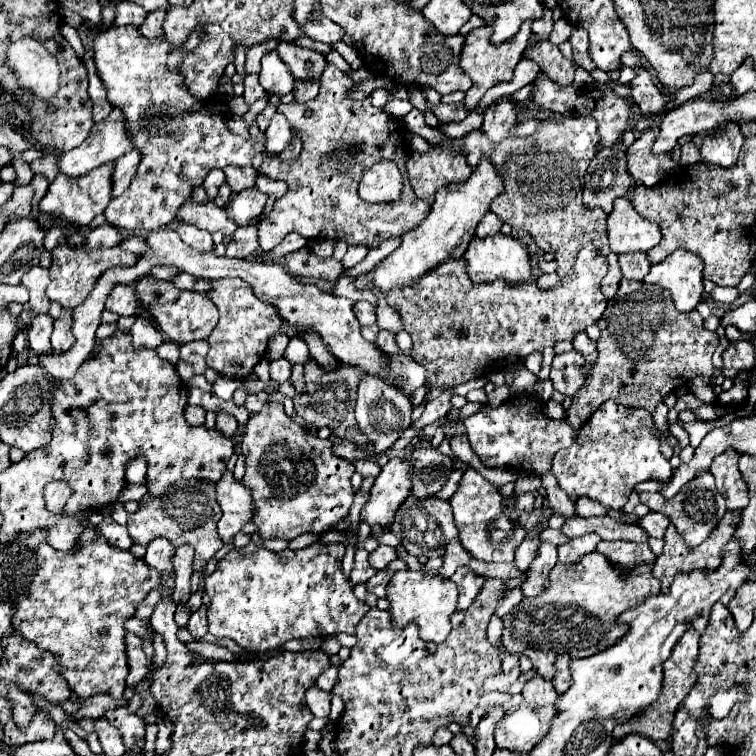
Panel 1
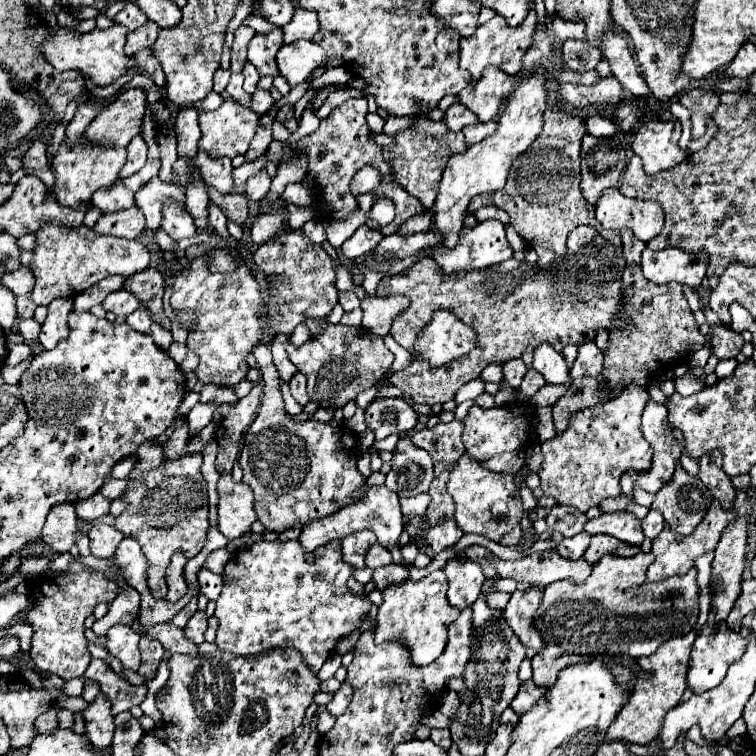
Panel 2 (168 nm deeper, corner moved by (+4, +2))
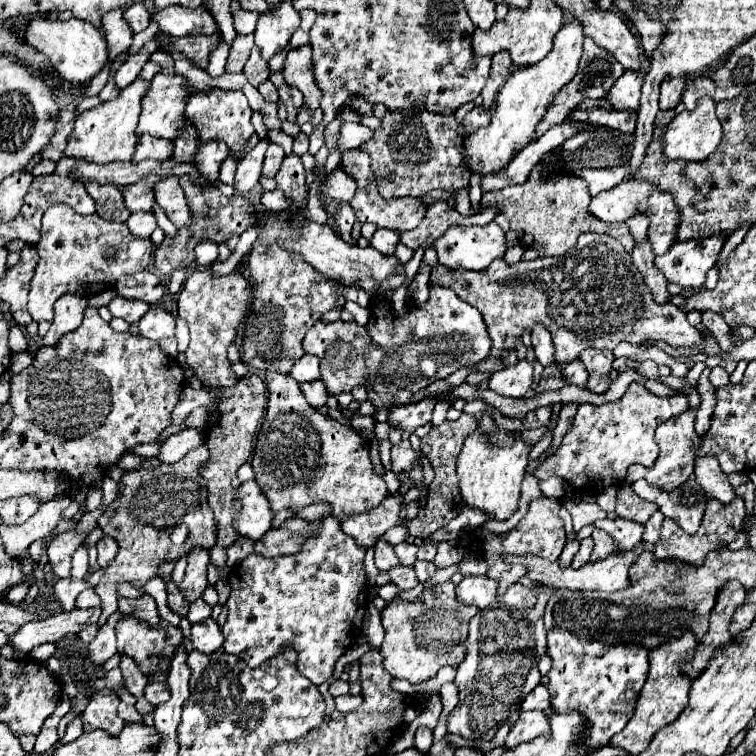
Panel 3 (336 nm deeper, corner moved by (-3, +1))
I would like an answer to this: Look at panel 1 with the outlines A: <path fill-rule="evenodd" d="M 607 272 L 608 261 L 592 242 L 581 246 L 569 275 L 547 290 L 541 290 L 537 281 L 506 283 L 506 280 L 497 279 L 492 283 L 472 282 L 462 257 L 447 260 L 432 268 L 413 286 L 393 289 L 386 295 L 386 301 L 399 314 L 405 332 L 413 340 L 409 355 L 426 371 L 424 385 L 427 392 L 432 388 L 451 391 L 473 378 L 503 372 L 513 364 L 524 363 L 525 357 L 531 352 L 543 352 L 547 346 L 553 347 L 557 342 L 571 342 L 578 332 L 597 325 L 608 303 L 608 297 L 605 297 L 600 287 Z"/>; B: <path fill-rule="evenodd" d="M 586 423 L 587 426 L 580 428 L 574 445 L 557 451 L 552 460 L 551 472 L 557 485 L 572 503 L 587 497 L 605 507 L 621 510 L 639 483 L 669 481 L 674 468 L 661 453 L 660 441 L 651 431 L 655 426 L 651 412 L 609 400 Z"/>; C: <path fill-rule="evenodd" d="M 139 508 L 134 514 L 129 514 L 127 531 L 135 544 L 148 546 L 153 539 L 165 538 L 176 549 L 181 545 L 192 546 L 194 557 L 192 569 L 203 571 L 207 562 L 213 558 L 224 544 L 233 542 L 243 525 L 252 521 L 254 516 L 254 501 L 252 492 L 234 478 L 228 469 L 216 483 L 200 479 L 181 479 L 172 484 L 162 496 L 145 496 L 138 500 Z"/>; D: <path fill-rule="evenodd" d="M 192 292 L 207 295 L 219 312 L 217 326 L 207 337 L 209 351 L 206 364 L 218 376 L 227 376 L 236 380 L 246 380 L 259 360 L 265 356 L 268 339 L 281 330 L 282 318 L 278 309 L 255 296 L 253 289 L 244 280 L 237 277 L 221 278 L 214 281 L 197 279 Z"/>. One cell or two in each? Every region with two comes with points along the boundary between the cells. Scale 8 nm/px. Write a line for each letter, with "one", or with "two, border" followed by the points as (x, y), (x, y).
A: one
B: one
C: two, border (216, 483), (214, 488), (215, 498), (221, 513), (217, 522), (217, 532), (224, 543)
D: one

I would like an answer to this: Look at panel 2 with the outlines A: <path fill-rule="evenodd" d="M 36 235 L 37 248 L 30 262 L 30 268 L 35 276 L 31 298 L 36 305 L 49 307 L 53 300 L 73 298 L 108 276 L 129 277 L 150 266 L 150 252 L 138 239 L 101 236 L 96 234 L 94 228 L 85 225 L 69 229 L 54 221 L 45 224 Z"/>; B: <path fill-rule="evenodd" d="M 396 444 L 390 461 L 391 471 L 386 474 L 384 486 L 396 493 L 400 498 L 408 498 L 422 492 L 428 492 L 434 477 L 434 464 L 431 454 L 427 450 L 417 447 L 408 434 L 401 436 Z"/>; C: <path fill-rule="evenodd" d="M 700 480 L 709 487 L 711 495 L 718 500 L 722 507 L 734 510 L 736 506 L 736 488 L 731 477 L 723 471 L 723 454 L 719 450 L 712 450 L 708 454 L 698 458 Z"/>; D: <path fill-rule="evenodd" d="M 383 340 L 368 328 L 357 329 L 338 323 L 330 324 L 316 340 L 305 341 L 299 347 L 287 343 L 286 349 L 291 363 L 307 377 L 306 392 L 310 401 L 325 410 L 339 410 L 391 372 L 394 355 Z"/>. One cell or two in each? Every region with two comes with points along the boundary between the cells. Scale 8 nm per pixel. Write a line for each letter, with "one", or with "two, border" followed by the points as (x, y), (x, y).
A: one
B: one
C: one
D: one

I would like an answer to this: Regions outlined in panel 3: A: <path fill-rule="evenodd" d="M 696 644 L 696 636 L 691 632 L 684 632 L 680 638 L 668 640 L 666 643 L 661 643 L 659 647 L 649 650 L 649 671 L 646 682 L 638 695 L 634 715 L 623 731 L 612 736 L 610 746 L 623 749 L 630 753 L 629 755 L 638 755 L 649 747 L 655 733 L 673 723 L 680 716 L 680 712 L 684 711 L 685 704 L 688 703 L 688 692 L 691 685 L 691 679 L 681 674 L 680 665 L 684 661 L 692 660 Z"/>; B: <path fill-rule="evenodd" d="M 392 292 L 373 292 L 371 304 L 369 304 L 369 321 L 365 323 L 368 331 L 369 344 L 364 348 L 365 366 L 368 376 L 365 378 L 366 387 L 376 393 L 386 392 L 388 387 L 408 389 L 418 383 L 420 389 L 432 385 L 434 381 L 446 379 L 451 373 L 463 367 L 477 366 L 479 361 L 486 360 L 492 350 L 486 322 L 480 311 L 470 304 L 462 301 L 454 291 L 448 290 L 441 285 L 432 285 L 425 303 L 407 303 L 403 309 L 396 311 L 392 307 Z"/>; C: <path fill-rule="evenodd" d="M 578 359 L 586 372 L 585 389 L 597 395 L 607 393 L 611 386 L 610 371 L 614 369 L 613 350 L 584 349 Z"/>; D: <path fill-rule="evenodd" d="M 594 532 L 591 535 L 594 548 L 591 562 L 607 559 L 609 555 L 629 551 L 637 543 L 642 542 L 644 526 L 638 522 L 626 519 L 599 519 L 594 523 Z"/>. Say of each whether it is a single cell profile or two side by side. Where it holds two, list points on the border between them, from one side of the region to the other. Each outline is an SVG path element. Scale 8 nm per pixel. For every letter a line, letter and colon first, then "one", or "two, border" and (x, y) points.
A: one
B: one
C: one
D: two, border (596, 529), (602, 529), (612, 539), (615, 551)

